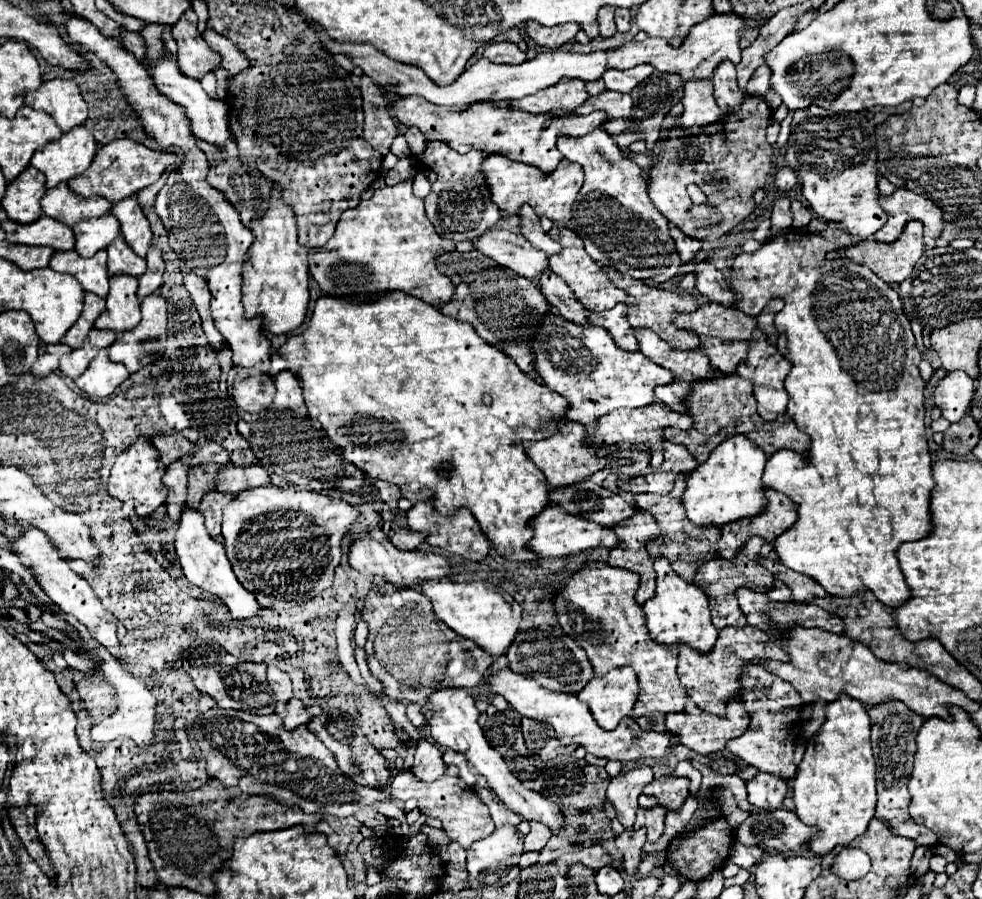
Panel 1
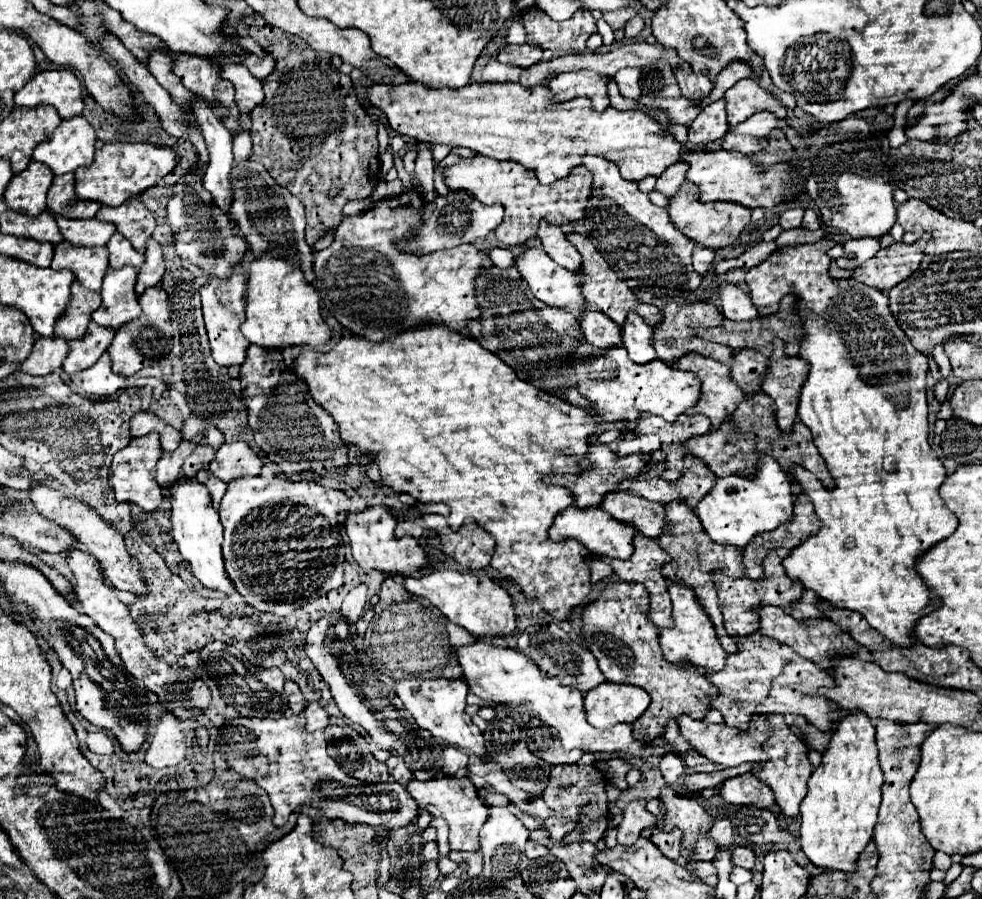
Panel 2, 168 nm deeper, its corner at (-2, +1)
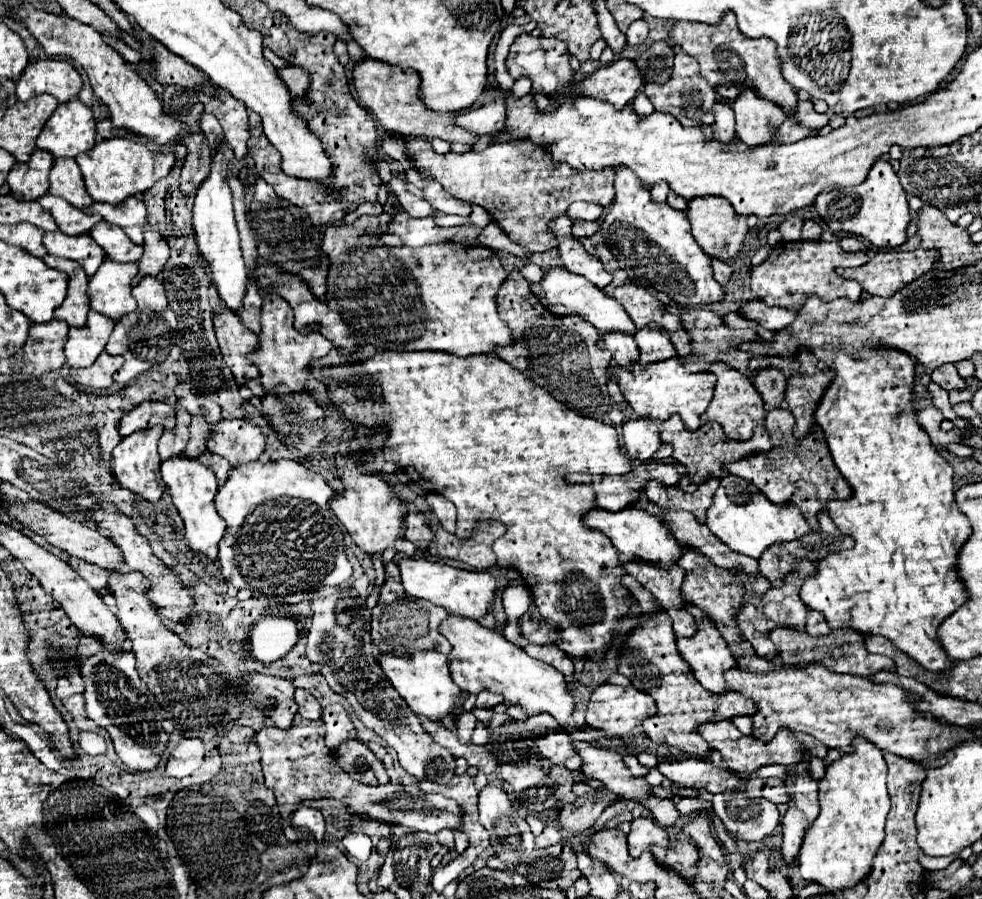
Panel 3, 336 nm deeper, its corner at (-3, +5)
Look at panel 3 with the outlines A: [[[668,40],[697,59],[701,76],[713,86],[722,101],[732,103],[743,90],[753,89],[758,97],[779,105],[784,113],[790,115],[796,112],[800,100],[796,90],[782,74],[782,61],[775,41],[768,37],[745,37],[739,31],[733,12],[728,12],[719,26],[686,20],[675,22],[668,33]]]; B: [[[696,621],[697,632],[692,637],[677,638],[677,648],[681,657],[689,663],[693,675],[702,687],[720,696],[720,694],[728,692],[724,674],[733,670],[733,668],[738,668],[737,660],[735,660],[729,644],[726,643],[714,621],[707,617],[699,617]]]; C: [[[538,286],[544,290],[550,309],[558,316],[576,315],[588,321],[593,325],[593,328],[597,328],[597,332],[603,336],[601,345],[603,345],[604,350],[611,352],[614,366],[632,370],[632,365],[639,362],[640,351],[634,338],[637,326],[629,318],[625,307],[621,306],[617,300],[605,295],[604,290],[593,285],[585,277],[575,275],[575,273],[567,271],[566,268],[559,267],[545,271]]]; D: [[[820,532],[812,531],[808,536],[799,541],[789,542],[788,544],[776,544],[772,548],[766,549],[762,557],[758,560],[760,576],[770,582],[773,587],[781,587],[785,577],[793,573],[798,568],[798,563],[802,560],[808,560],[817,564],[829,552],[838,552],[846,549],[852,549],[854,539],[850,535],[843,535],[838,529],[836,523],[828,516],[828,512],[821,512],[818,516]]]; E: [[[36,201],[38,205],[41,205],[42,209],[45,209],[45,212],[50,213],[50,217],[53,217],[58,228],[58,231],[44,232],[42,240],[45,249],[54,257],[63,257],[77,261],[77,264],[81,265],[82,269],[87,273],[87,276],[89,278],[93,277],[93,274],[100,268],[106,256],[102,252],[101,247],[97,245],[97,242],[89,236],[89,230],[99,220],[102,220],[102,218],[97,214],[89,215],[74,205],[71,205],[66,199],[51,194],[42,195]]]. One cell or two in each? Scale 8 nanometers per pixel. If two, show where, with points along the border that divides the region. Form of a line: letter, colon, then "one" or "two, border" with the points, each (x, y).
A: one
B: one
C: two, border (633, 336), (617, 331), (608, 332), (603, 337)
D: one
E: two, border (58, 230), (67, 234), (88, 232)

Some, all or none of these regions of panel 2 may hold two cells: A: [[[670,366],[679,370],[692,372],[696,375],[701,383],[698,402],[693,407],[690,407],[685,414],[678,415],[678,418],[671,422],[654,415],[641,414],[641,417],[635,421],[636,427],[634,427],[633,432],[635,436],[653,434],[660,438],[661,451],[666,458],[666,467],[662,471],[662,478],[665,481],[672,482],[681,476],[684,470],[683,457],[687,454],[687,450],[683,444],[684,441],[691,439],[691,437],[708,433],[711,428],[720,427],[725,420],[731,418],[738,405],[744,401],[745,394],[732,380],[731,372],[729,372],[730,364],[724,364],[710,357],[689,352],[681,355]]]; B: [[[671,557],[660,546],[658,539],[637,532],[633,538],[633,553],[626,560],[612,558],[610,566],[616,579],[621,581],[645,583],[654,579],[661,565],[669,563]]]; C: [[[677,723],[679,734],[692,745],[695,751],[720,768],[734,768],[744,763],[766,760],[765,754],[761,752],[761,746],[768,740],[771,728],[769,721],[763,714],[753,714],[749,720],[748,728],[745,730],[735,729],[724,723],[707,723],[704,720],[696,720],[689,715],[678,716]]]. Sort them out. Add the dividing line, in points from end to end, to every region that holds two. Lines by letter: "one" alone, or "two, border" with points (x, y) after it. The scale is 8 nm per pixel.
A: two, border (685, 414), (701, 413), (709, 420), (711, 427)
B: one
C: one

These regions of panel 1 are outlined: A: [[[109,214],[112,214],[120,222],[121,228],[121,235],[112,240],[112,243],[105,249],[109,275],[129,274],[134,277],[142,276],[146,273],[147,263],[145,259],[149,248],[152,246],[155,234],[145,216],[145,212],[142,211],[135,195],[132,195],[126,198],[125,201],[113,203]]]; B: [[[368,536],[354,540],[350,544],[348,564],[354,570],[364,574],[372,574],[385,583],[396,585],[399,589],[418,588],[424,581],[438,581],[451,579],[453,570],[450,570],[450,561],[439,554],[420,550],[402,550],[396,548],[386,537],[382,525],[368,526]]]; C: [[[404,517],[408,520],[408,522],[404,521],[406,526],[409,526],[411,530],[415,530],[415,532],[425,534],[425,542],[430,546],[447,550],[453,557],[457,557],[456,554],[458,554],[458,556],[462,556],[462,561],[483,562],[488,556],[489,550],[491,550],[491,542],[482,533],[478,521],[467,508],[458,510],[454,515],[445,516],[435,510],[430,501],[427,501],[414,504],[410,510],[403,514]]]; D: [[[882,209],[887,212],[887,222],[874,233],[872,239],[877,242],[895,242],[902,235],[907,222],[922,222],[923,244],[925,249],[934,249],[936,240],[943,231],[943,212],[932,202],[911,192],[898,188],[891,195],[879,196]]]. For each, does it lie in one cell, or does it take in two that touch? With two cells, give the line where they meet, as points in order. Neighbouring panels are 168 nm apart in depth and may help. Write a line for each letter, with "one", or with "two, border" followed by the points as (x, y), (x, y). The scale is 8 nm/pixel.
A: two, border (121, 234), (125, 243), (138, 255), (145, 258)
B: one
C: one
D: one

